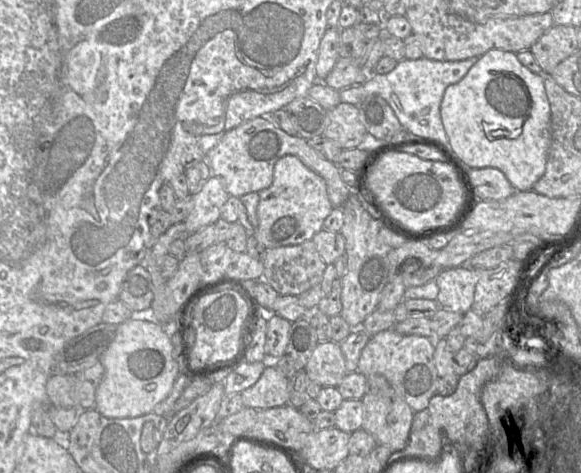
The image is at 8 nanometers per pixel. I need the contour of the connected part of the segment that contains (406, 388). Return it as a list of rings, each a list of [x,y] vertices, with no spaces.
[[[387,329],[373,335],[361,352],[357,371],[366,377],[373,374],[383,375],[395,392],[410,406],[414,413],[426,409],[430,399],[437,393],[438,374],[434,363],[435,339],[419,335],[402,335]]]

